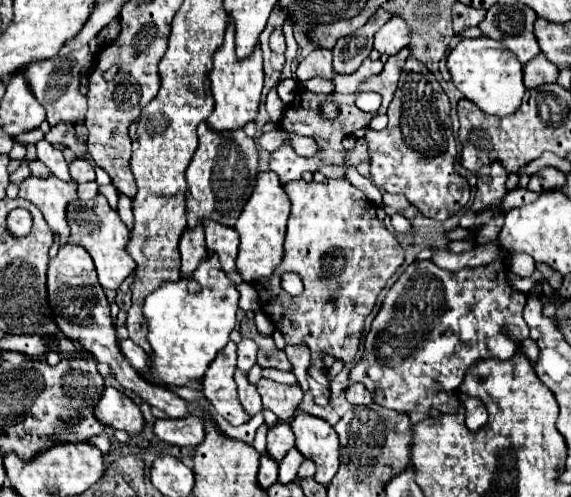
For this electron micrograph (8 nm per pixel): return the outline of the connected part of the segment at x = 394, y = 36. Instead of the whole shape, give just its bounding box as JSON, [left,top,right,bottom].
[373,17,409,55]

